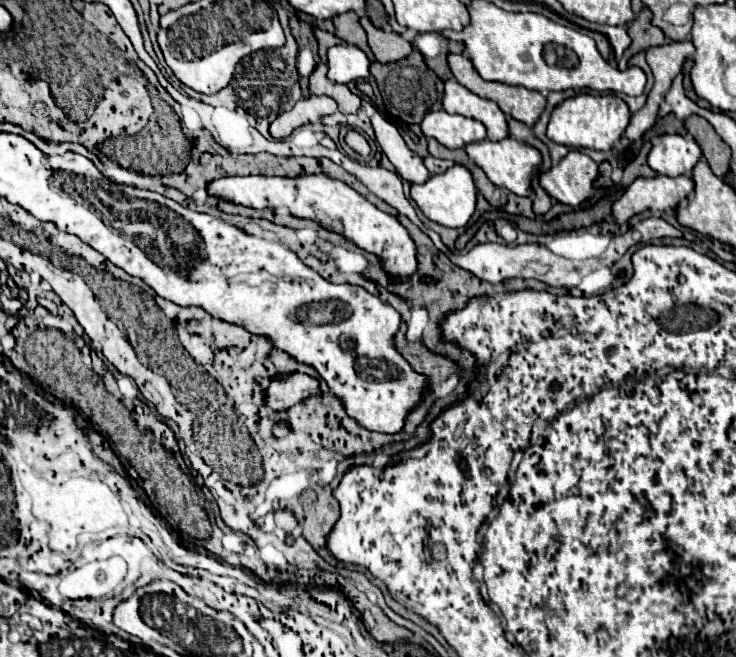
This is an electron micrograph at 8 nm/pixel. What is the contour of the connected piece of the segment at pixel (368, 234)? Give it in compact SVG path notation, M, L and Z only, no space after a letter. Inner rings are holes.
M225 176L211 180L207 192L221 200L241 204L247 208L273 208L273 204L285 204L293 218L309 218L319 226L345 236L355 246L381 258L381 268L393 278L393 282L405 282L417 272L417 246L399 220L387 212L377 210L357 190L331 176Z

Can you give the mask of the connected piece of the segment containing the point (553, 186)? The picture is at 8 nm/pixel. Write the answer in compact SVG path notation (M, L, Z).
M571 150L557 166L541 174L539 184L545 192L567 206L579 206L591 198L597 188L593 186L599 178L599 164L593 162L587 154Z

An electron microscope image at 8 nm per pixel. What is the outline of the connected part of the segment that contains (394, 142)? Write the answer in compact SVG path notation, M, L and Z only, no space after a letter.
M375 114L371 118L371 124L373 124L373 130L375 130L375 140L377 144L381 146L381 150L387 154L387 158L391 160L391 164L395 166L397 174L411 182L411 184L423 184L429 180L429 170L425 168L423 160L407 148L405 140L401 138L399 130L387 122L381 114Z

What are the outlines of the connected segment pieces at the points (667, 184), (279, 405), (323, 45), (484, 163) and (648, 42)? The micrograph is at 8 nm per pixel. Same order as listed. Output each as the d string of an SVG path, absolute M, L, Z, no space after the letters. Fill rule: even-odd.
M687 176L637 178L613 204L613 216L617 224L625 224L631 216L641 214L645 210L677 208L679 202L689 198L693 186L693 180Z
M291 374L287 378L273 378L267 390L267 404L275 410L287 410L289 406L305 400L313 392L317 392L319 382L305 374Z
M315 28L315 38L319 40L319 56L321 56L321 62L327 62L327 50L335 44L341 44L341 40L329 32L323 32L319 28Z
M505 138L501 142L491 142L491 140L483 140L483 142L475 142L469 144L465 148L465 152L469 154L469 158L487 174L487 178L499 186L505 188L517 196L533 196L533 188L531 188L531 178L533 174L539 170L541 166L541 154L537 148L519 142L515 138Z
M643 8L641 14L631 22L631 26L627 28L633 44L627 52L625 58L637 54L637 52L645 52L647 48L651 46L661 46L665 44L665 34L651 24L651 10L649 8Z

